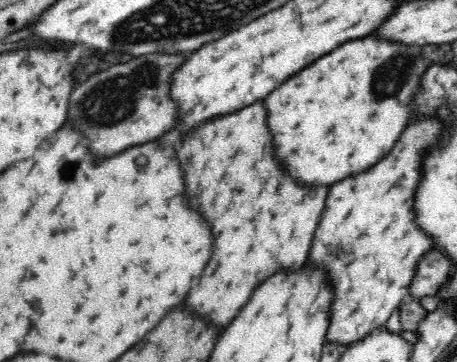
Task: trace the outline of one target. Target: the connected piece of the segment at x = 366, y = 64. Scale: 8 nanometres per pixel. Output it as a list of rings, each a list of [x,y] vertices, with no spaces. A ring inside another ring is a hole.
[[[372,36],[368,38],[362,38],[362,40],[354,40],[354,42],[346,42],[342,44],[340,48],[332,50],[330,54],[326,54],[324,58],[318,58],[314,64],[310,64],[308,68],[300,70],[300,74],[292,76],[288,82],[284,82],[280,88],[276,88],[268,98],[266,98],[266,110],[268,110],[268,128],[270,128],[270,134],[272,134],[272,140],[274,140],[274,154],[276,158],[280,158],[280,164],[286,168],[286,172],[302,186],[330,186],[336,182],[345,180],[359,173],[364,173],[372,168],[376,162],[380,162],[394,146],[394,142],[398,140],[398,136],[402,134],[402,130],[406,128],[406,122],[410,118],[410,100],[412,100],[412,94],[414,90],[418,90],[418,86],[421,86],[421,76],[424,74],[424,70],[428,68],[426,64],[430,64],[428,59],[424,58],[420,54],[422,46],[418,44],[400,44],[399,42],[384,42],[382,40],[376,40]]]

